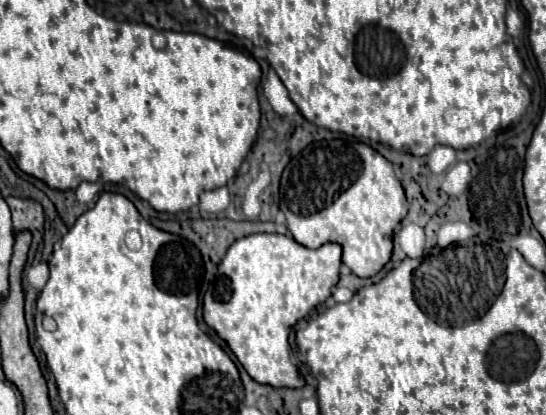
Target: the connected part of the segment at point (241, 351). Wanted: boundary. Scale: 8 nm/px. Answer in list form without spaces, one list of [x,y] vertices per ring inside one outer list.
[[[282,234],[244,236],[228,248],[212,288],[202,298],[204,322],[228,344],[252,380],[274,388],[304,386],[290,360],[288,334],[312,308],[328,300],[338,282],[340,256],[338,244],[310,250]]]

